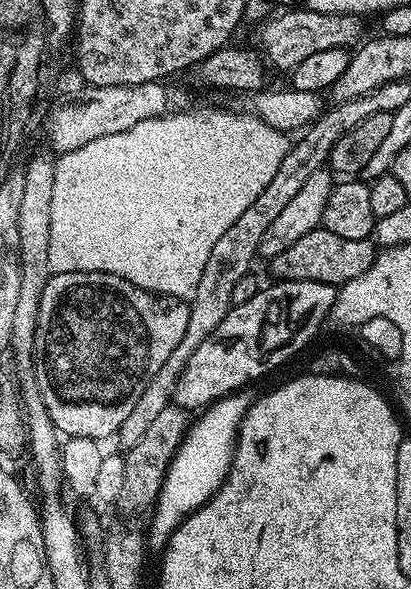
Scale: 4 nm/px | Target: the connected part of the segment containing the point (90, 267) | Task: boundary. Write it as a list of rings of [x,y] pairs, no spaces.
[[[192,109],[171,111],[165,115],[149,117],[136,123],[130,129],[119,133],[103,132],[100,139],[83,141],[78,149],[73,149],[54,161],[54,175],[51,183],[51,239],[48,247],[50,268],[54,273],[111,273],[122,283],[136,289],[146,289],[149,293],[161,293],[164,297],[190,299],[197,289],[200,267],[208,262],[209,252],[220,235],[227,231],[244,211],[248,210],[280,167],[281,161],[291,147],[287,134],[268,127],[258,117],[246,113],[233,113],[230,109]]]

